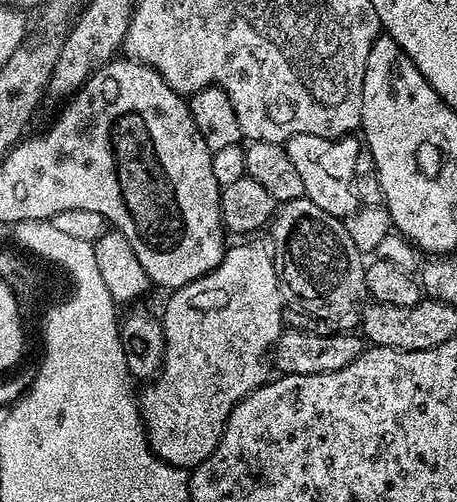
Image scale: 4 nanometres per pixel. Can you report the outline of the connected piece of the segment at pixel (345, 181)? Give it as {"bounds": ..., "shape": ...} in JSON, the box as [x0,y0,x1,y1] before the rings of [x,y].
{"bounds":[284,135,364,219],"shape":[[[294,135],[284,144],[286,154],[303,180],[304,195],[312,200],[316,207],[323,208],[333,217],[343,219],[360,207],[354,191],[356,159],[359,158],[359,151],[364,148],[359,136],[330,138],[320,135]]]}

